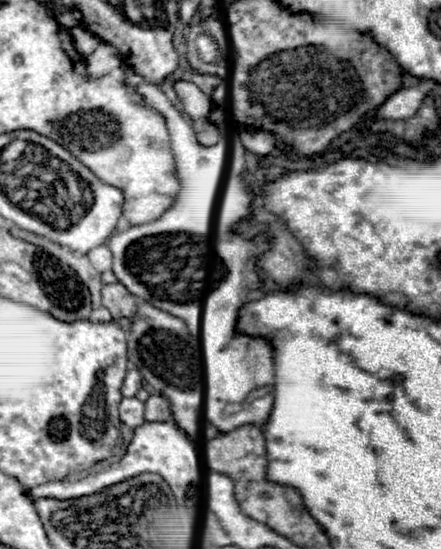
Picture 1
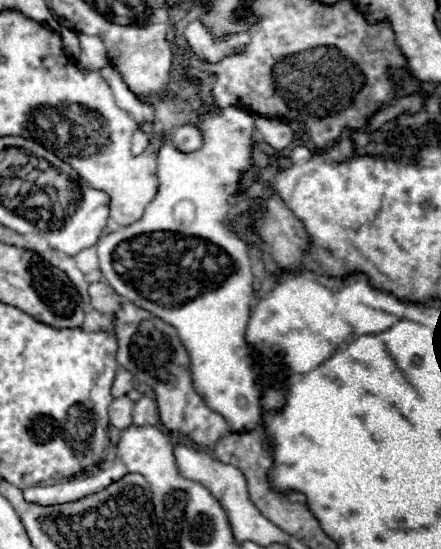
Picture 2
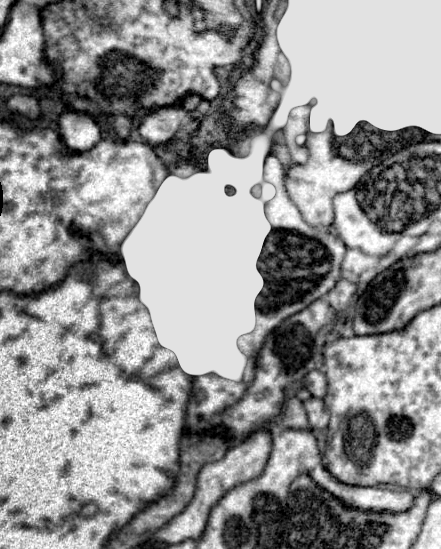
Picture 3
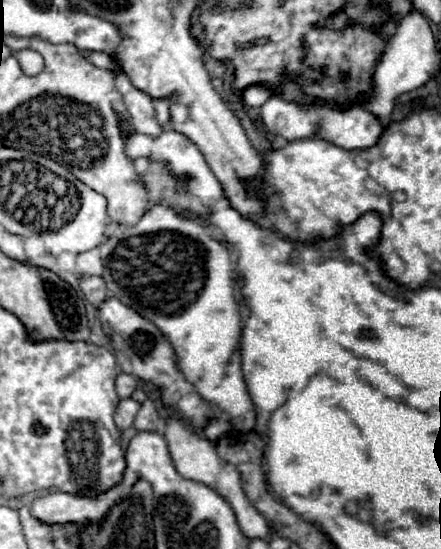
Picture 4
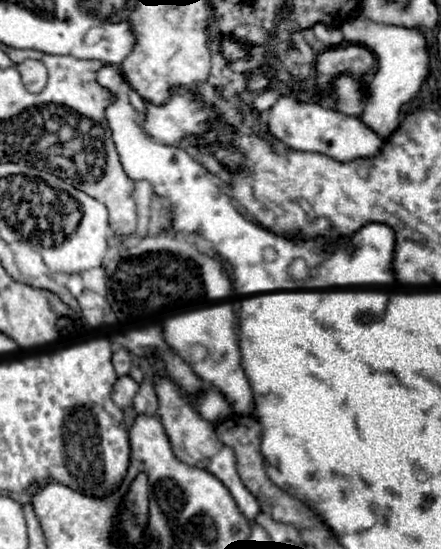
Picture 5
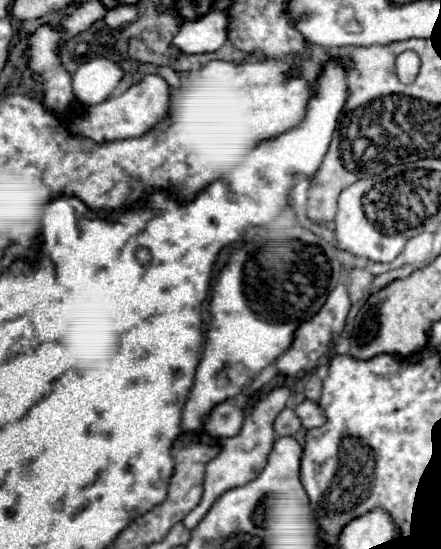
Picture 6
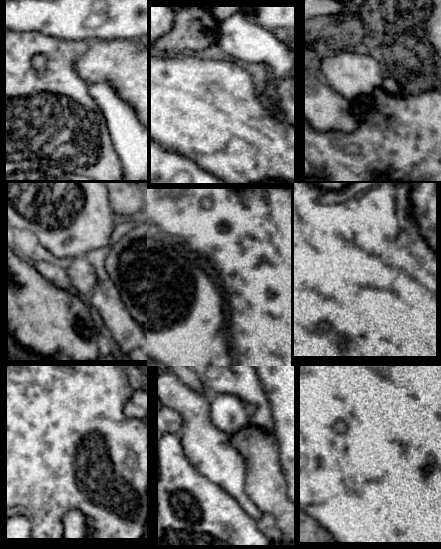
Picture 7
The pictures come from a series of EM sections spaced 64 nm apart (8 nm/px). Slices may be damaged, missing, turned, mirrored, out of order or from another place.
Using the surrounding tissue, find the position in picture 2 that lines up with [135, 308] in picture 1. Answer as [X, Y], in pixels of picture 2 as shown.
[128, 308]

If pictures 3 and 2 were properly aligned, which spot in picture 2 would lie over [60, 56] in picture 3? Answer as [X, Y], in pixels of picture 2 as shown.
[380, 56]

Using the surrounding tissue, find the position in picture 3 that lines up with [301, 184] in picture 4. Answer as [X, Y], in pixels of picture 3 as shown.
[139, 184]

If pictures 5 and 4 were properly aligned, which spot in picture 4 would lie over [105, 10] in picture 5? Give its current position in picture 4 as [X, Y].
[103, 0]

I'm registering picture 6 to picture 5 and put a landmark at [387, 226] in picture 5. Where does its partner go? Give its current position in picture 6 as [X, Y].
[56, 207]

